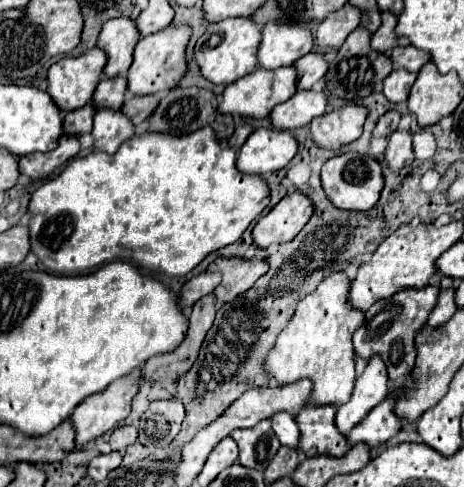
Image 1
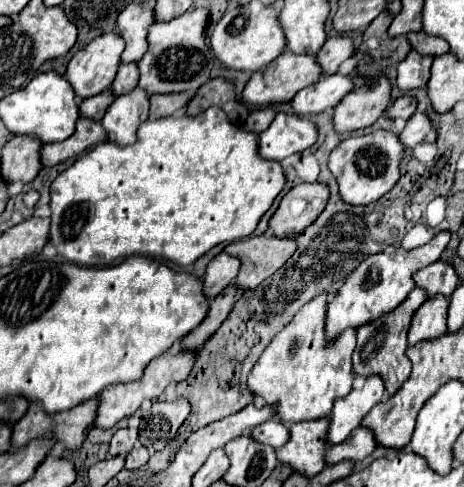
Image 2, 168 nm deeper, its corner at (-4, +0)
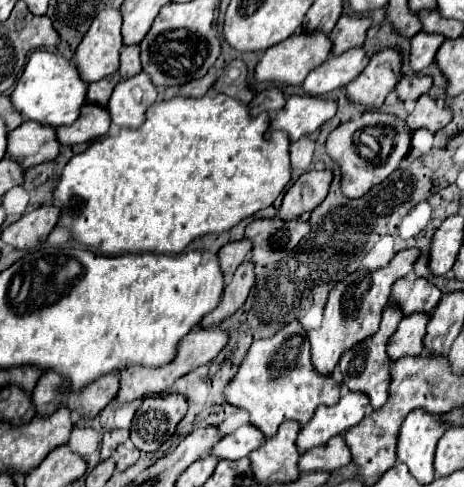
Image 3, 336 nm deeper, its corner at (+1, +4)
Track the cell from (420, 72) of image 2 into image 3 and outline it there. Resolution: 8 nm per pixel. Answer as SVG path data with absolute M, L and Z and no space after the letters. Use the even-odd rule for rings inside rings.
M419 31L413 39L411 39L411 69L415 73L419 73L421 69L425 69L427 65L433 63L437 49L441 47L441 43L445 41L443 35L435 35L435 33L427 33L427 31Z

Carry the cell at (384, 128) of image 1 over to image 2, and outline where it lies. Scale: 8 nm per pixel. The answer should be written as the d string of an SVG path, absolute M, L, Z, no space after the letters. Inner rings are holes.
M400 97L396 99L388 109L386 109L386 117L388 119L408 119L416 109L416 99L414 97Z

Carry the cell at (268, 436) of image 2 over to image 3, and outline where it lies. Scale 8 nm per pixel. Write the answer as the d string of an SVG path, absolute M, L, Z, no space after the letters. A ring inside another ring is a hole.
M247 423L247 425L239 427L235 433L219 439L219 443L213 445L211 455L217 457L219 461L223 461L223 459L237 461L241 457L247 457L261 443L265 443L263 435L259 431L255 431L255 427L249 427L249 423Z

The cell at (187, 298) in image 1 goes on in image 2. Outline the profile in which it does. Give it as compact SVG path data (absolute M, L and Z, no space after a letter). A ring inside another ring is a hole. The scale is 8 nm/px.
M220 253L214 261L210 261L206 275L202 279L204 281L204 295L208 299L216 297L226 285L230 285L236 279L238 269L240 269L240 261L236 257Z

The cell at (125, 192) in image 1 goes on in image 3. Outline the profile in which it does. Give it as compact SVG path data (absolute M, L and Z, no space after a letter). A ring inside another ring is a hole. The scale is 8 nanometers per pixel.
M207 93L203 97L173 97L167 101L157 101L147 109L147 119L141 127L129 129L121 127L117 135L105 135L93 141L83 153L71 157L65 165L59 185L55 189L55 201L61 203L61 219L59 227L67 227L73 233L73 239L81 243L85 249L91 249L101 255L119 255L119 253L181 253L195 237L203 233L221 233L237 225L241 219L255 215L259 209L273 205L285 185L291 181L291 163L289 163L289 145L291 139L283 131L275 131L269 139L265 137L269 131L269 115L263 111L257 117L249 113L249 105L243 105L237 99L231 99L223 93Z

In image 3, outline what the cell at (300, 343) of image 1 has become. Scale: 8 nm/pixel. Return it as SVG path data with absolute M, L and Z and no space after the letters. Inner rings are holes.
M291 321L277 335L255 341L249 347L235 377L223 391L223 397L229 405L245 409L249 413L249 423L257 427L265 439L271 439L283 421L305 425L319 405L335 405L339 401L339 387L333 383L333 377L319 379L319 375L315 375L307 335L297 321Z

